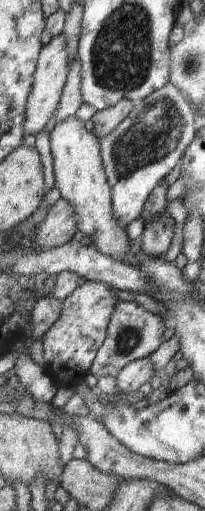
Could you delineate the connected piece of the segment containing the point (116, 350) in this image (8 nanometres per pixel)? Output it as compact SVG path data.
M120 300L115 306L105 340L97 350L89 373L98 378L116 377L130 362L150 357L161 346L167 325L158 314L145 310L139 303Z

